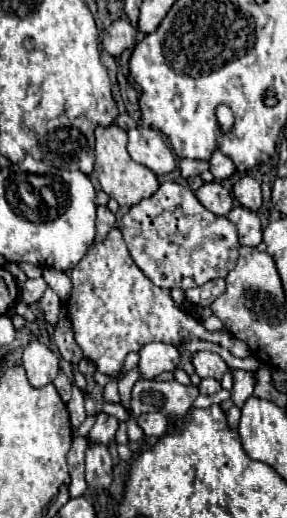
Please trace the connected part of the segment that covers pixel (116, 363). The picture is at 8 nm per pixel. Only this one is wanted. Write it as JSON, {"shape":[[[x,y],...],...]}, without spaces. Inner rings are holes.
{"shape":[[[112,229],[102,245],[92,245],[88,255],[72,271],[72,295],[68,299],[68,315],[74,339],[82,347],[84,357],[92,361],[100,373],[114,375],[122,369],[124,359],[142,345],[160,341],[182,347],[186,341],[202,339],[230,347],[234,337],[228,331],[208,331],[202,321],[190,317],[174,305],[170,291],[156,287],[132,261],[120,229]]]}

